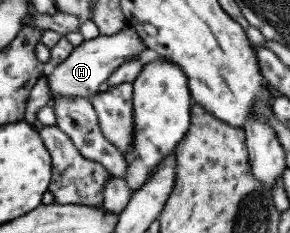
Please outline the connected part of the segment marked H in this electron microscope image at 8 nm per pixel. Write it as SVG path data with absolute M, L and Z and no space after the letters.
M127 27L115 35L99 34L93 39L85 40L82 44L75 46L74 50L57 64L57 67L46 71L45 78L51 98L56 99L58 95L93 98L99 92L99 85L108 81L109 76L119 67L119 64L126 59L140 59L141 52L146 48L142 39L139 39L139 34Z

